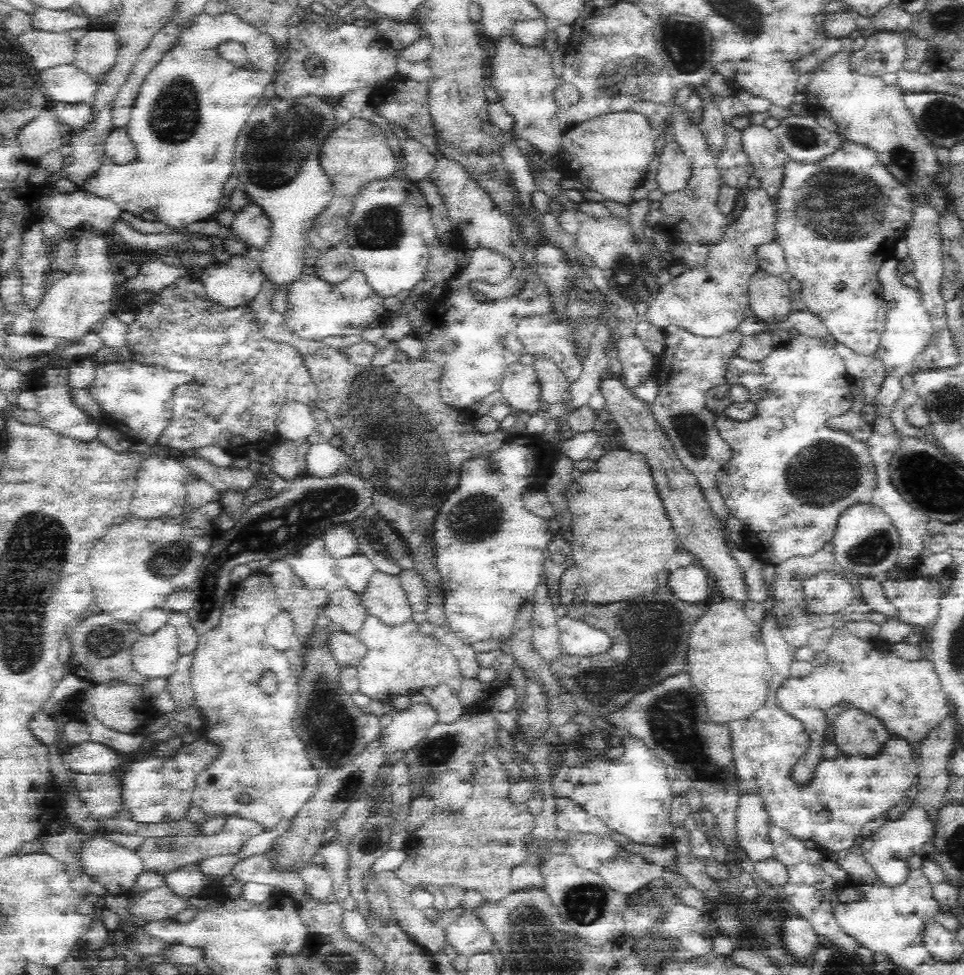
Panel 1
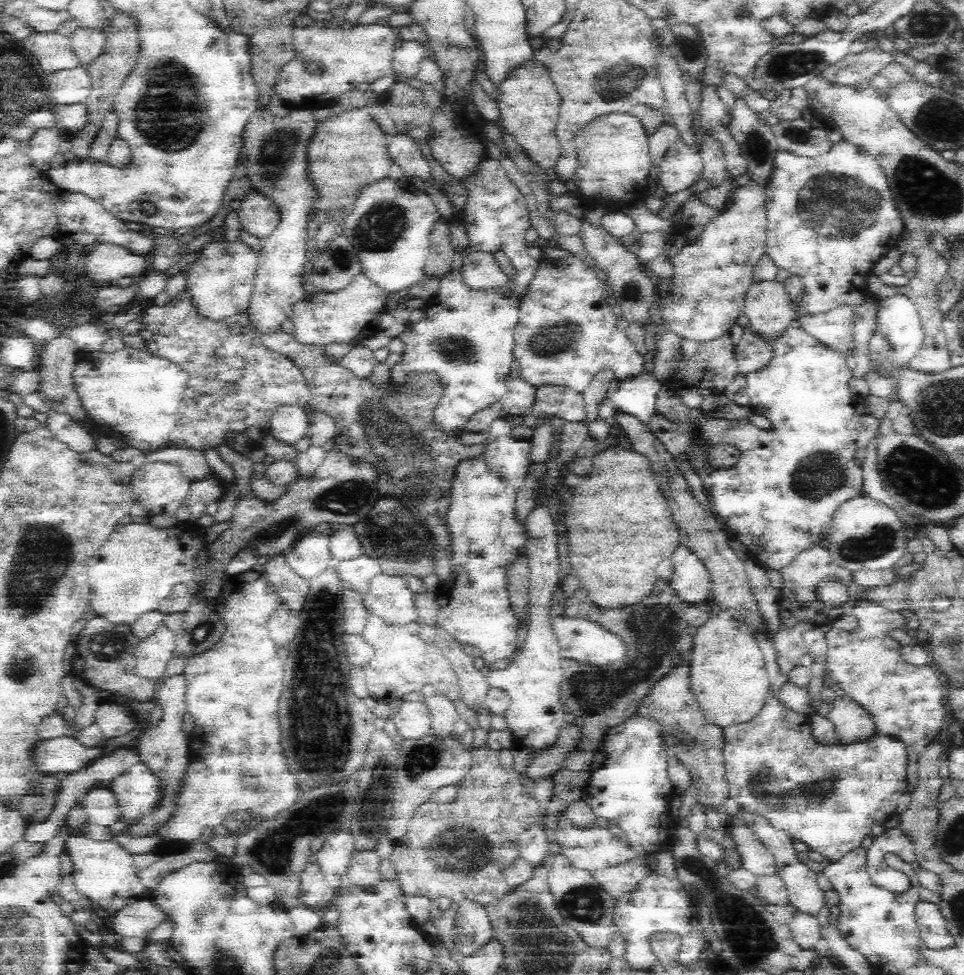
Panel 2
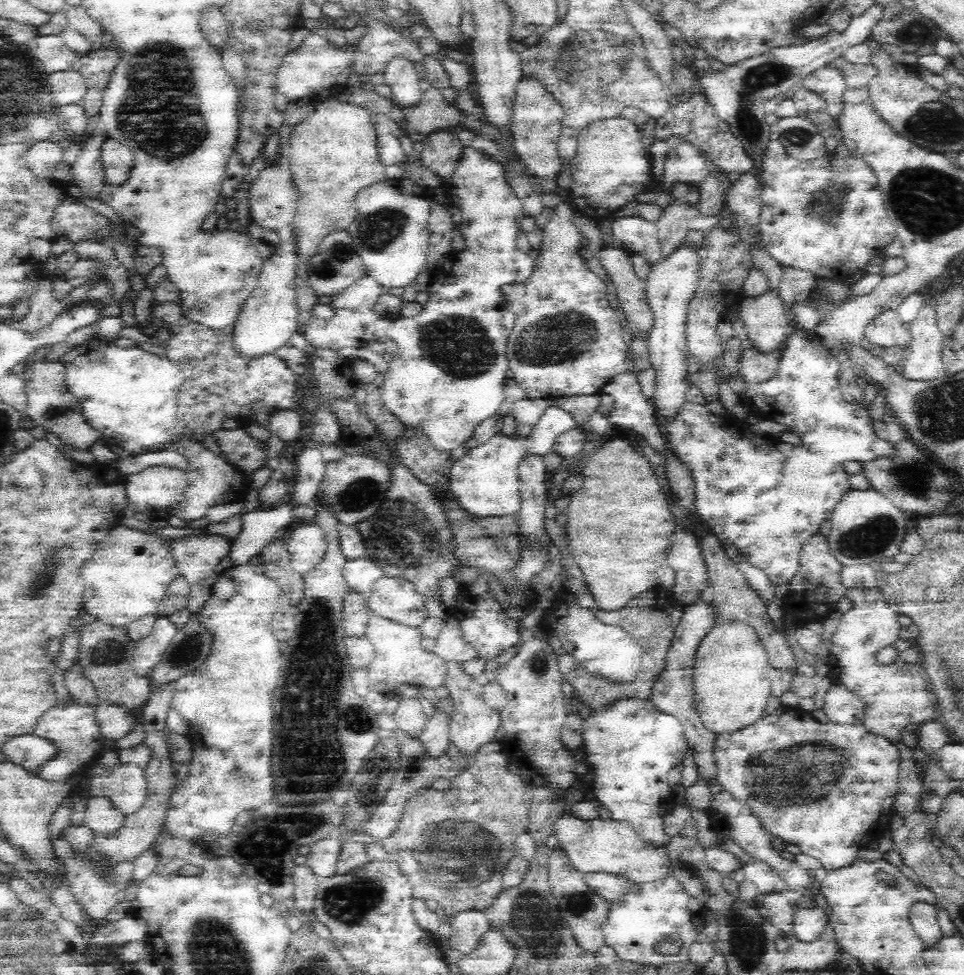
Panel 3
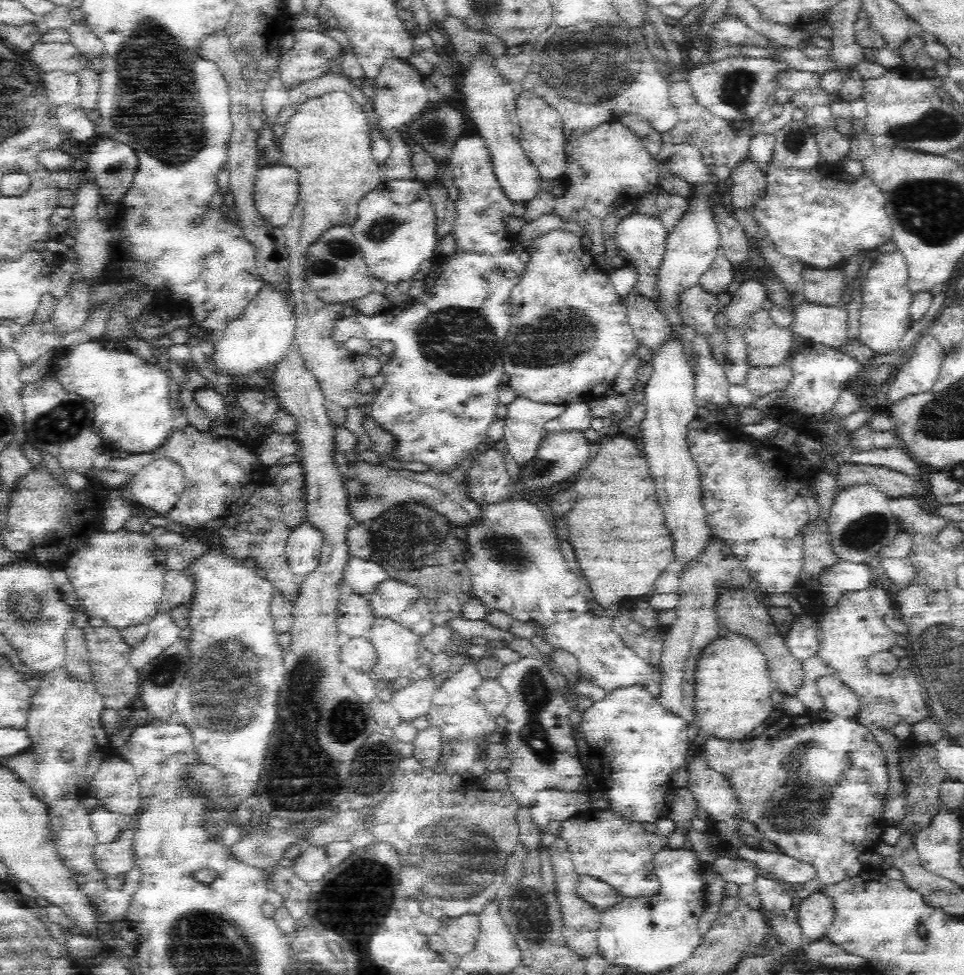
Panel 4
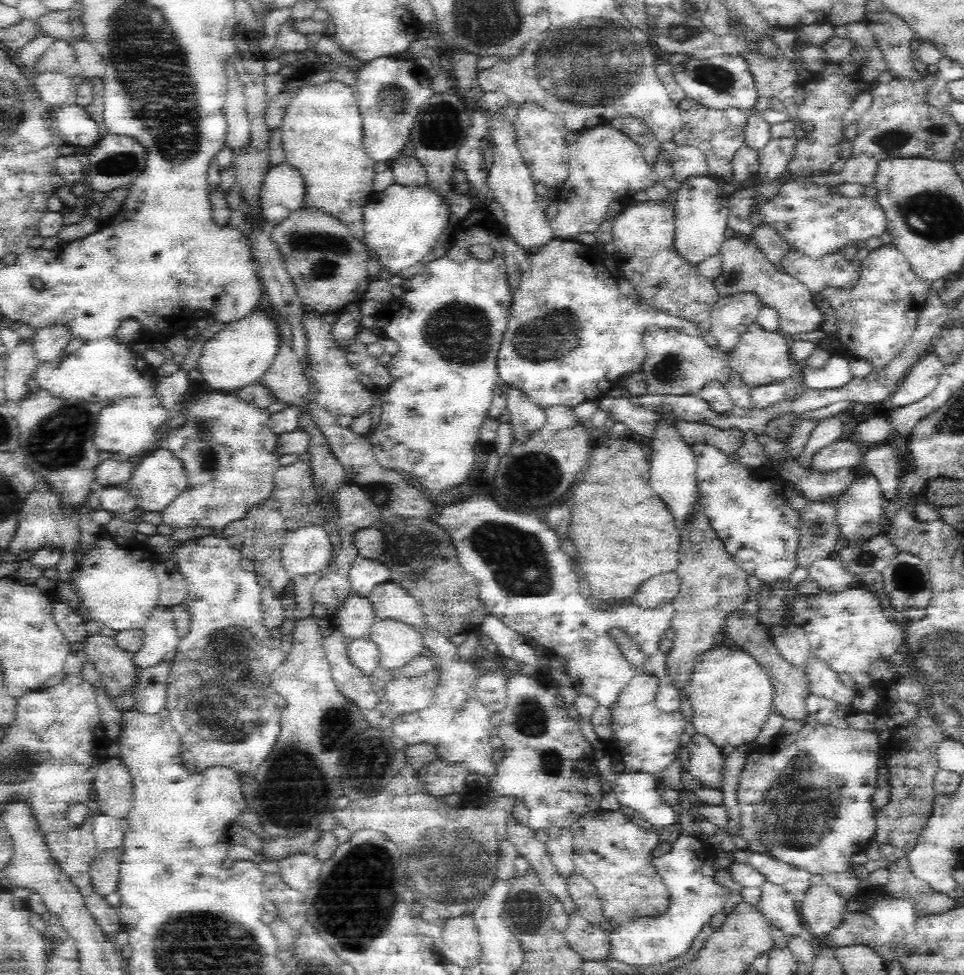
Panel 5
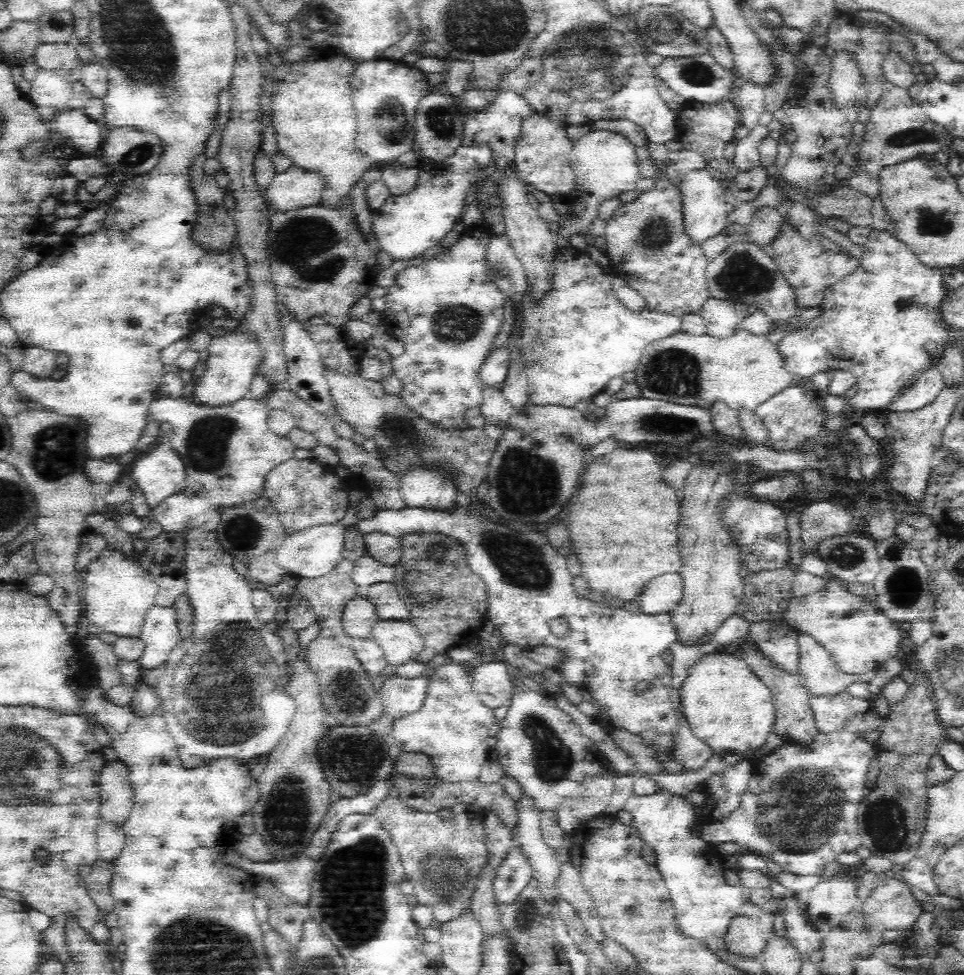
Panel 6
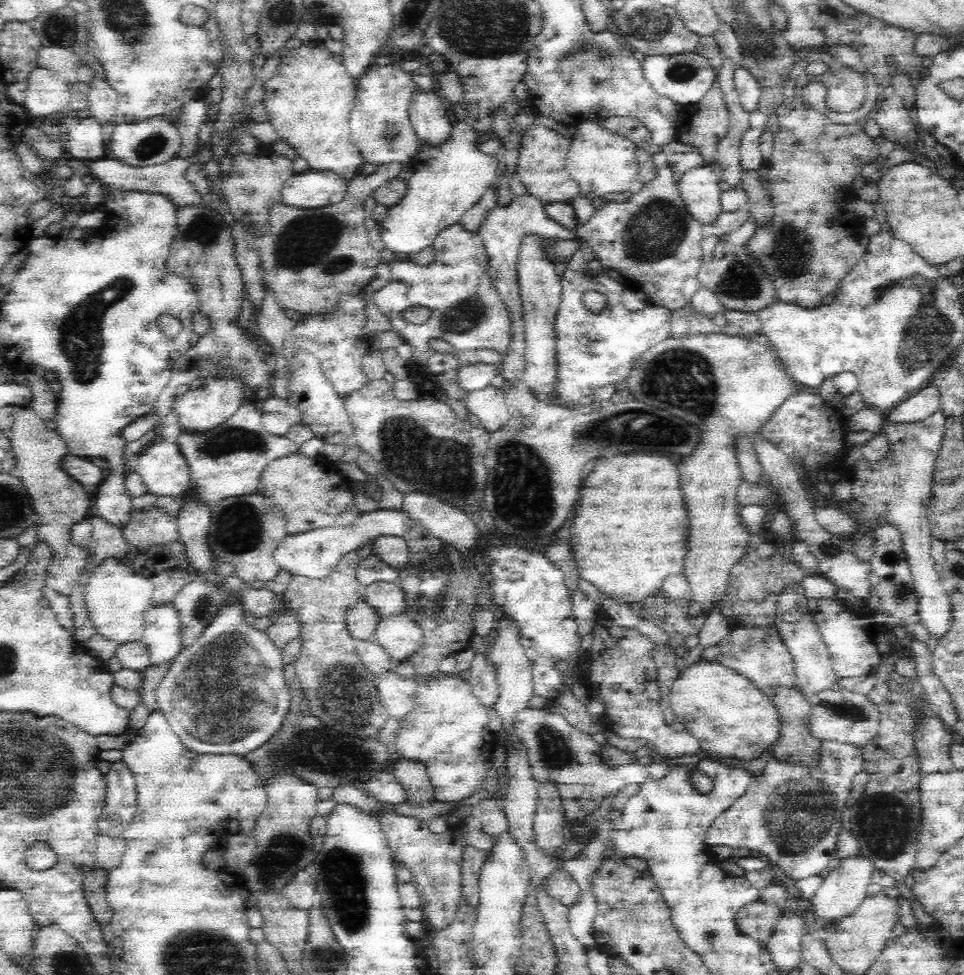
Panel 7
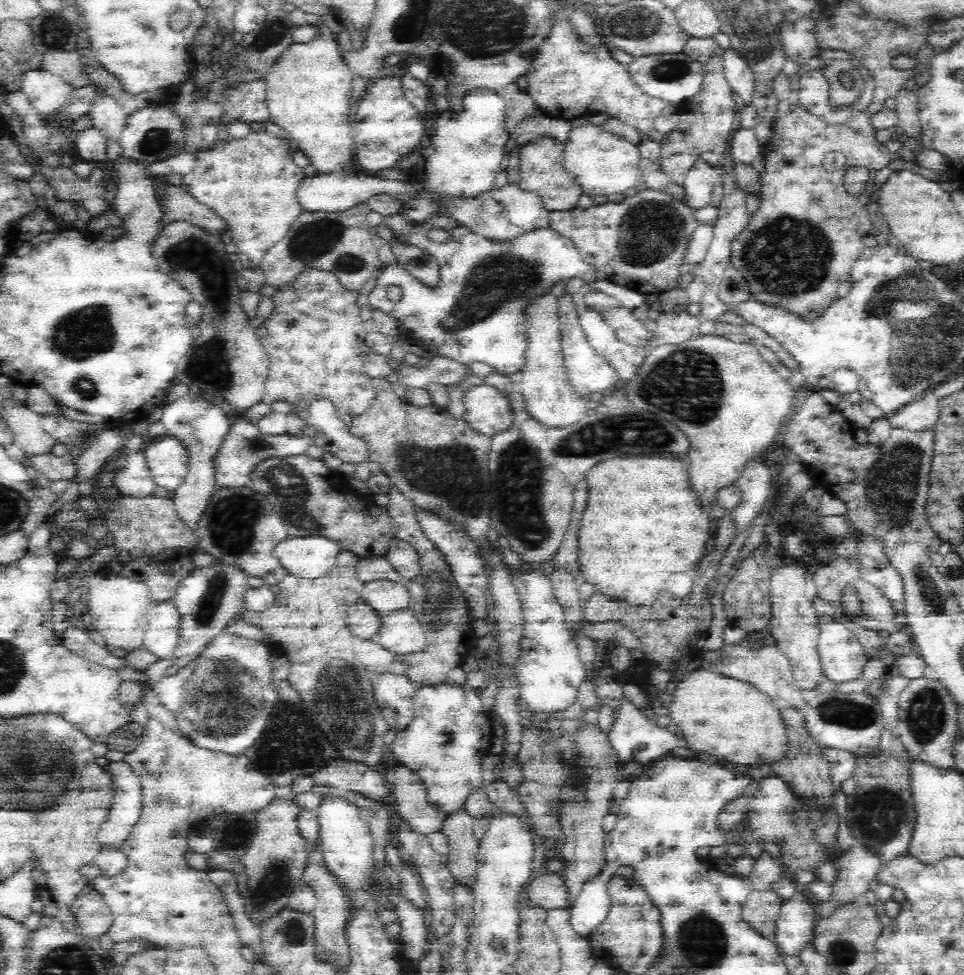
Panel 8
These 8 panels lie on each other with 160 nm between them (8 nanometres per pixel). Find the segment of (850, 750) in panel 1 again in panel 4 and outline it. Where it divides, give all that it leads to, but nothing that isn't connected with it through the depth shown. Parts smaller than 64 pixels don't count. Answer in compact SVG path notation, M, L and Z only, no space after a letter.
M824 676L816 681L824 700L824 717L856 717L860 710L859 699L835 676Z

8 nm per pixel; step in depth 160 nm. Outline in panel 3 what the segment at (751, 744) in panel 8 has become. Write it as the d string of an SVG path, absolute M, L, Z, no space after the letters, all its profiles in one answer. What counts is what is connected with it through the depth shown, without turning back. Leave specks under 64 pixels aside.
M742 619L717 620L698 646L693 668L694 703L703 725L712 733L733 733L754 724L771 695L768 656L756 632Z

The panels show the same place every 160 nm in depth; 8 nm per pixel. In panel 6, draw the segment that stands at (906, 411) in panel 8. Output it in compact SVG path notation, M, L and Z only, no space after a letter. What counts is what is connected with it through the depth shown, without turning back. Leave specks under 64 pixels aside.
M932 363L887 406L886 411L904 412L922 408L938 396L944 385L941 370Z

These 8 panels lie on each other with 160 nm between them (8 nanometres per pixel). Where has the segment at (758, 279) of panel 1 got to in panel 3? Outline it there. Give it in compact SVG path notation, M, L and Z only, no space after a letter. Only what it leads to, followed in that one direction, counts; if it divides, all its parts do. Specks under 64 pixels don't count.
M770 288L758 297L744 297L740 301L739 317L752 346L764 353L780 352L792 330L789 306L777 289Z

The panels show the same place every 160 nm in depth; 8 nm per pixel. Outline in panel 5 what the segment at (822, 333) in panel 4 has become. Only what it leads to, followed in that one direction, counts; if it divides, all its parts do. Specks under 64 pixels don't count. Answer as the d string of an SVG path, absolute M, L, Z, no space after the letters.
M731 233L722 243L719 253L722 258L721 273L713 283L720 297L754 292L760 297L763 306L775 308L779 313L779 332L795 339L822 336L820 330L824 324L825 314L814 303L811 293L796 278L778 271L750 239Z

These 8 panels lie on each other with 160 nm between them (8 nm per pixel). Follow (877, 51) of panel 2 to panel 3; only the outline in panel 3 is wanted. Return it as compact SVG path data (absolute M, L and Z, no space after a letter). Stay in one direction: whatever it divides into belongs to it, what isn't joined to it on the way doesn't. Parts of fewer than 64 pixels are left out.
M828 65L804 78L803 83L805 88L825 100L827 113L837 118L842 110L842 94L847 90L846 73L840 67Z

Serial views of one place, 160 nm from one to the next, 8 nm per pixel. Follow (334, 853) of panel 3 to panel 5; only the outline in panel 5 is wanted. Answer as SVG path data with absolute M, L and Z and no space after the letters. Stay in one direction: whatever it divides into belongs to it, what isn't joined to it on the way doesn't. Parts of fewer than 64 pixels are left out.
M302 853L277 862L262 861L260 866L266 875L276 871L294 890L306 892L318 880L322 862L313 853Z

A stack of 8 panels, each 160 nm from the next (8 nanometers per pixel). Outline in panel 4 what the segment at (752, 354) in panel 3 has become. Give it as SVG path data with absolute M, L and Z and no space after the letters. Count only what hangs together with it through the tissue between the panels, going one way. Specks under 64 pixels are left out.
M786 363L778 366L752 366L746 375L745 385L756 398L778 392L792 378Z

